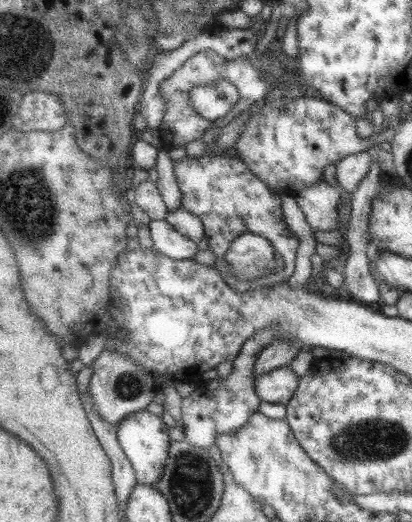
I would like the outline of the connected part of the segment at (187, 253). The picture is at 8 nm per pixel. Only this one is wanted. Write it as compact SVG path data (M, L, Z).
M151 219L149 224L154 248L173 260L189 260L199 252L198 243L183 236L165 219Z

